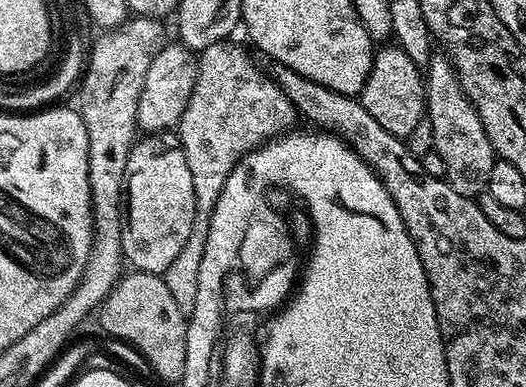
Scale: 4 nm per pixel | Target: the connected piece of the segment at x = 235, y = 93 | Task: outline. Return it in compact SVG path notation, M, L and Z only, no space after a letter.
M233 41L216 43L200 52L195 87L179 124L181 148L195 185L195 221L187 245L179 249L163 276L171 297L175 297L175 305L186 313L195 305L195 293L201 291L199 261L207 258L205 242L208 244L211 239L209 222L231 169L250 151L286 134L299 119L297 108L284 89L276 79L266 72L265 75Z

